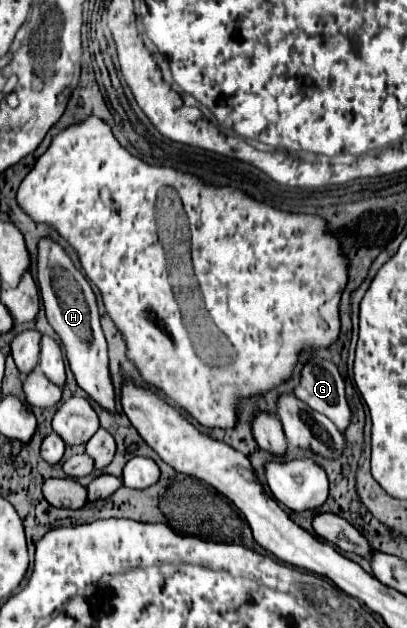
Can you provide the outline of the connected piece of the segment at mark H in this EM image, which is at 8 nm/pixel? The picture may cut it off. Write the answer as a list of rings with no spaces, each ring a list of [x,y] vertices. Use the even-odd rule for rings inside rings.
[[[49,238],[39,242],[37,268],[39,268],[37,278],[39,278],[39,288],[41,288],[41,298],[47,312],[47,320],[61,340],[61,348],[67,356],[69,368],[75,374],[77,384],[103,410],[107,410],[109,414],[115,414],[115,388],[109,374],[107,342],[99,324],[99,312],[97,312],[97,302],[95,302],[91,284],[73,266],[67,252]]]

